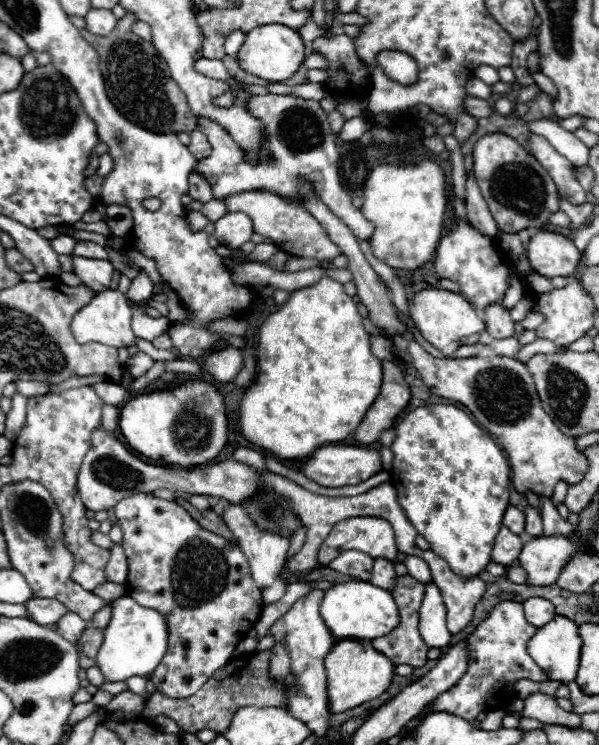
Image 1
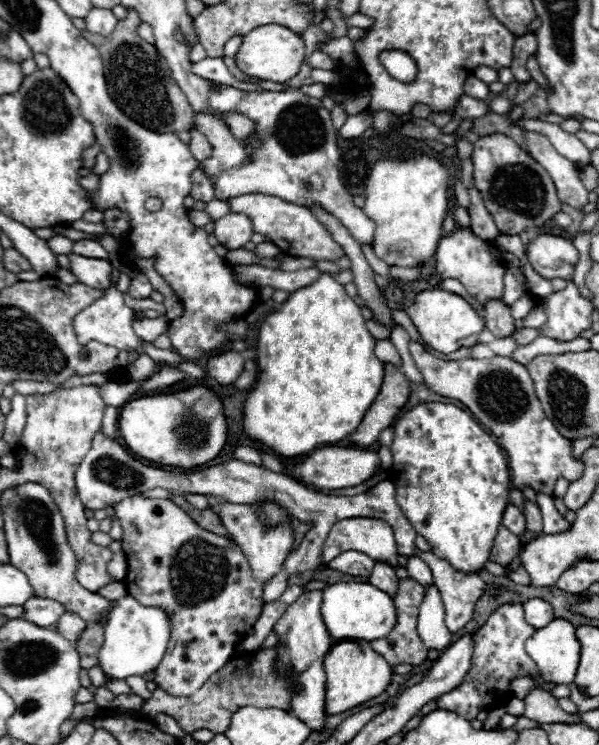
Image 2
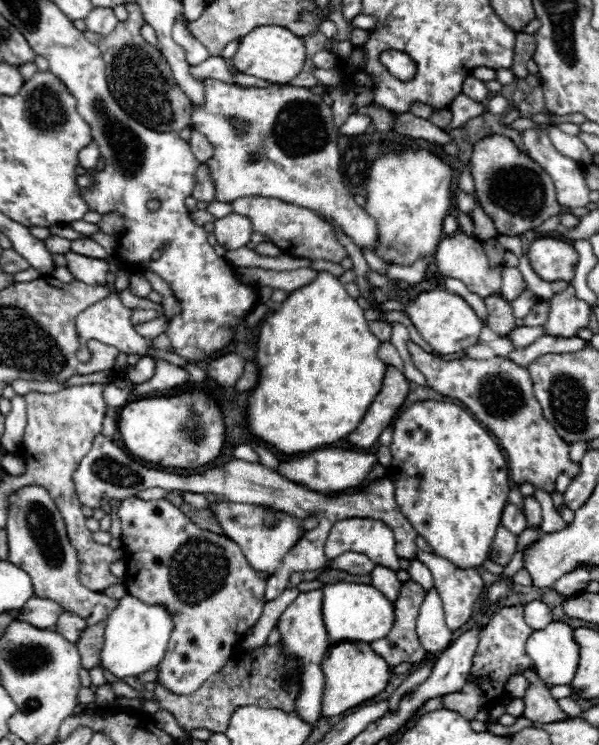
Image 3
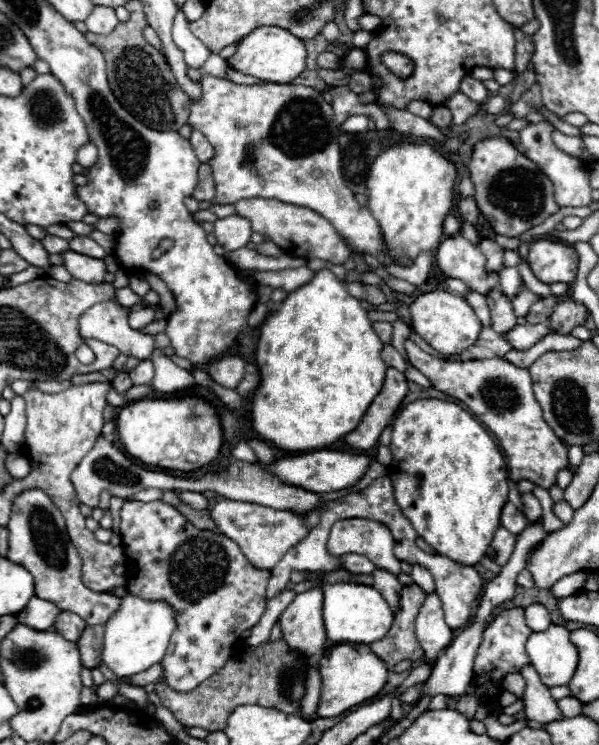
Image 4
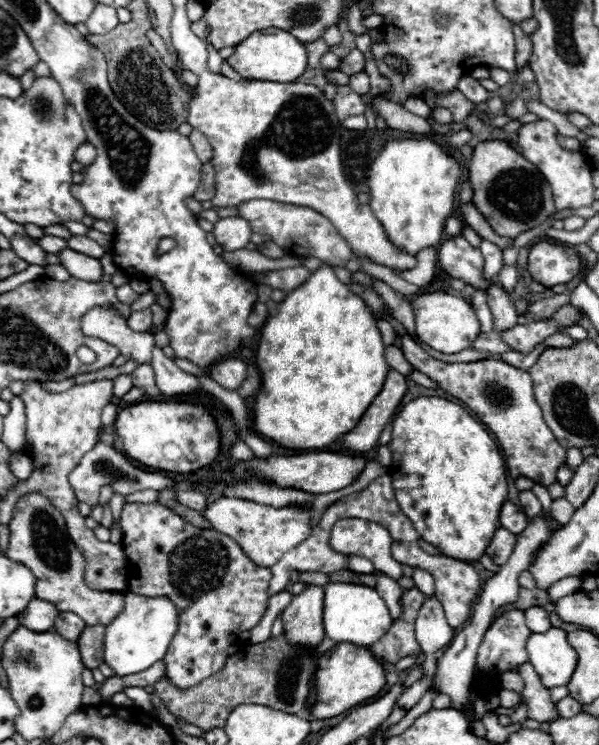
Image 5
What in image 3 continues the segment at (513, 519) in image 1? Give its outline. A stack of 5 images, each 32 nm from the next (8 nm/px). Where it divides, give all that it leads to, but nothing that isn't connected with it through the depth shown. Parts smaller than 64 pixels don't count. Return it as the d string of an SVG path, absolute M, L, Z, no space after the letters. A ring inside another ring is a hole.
M506 504L504 512L502 512L502 526L508 528L512 534L520 534L527 528L526 518L514 504Z

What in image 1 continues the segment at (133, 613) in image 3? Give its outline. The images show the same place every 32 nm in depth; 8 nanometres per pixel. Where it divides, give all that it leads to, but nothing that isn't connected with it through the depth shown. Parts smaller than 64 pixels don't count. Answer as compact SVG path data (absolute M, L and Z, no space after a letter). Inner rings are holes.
M134 598L114 600L112 618L104 628L104 642L98 650L98 668L106 682L124 682L130 676L148 676L156 670L168 648L168 622L154 608L144 608Z

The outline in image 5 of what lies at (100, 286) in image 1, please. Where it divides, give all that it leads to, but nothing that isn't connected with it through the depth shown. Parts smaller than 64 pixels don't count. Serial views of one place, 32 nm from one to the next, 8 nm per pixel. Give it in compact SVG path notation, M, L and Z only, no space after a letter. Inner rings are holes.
M64 248L58 252L60 264L66 268L66 272L78 280L86 280L86 282L98 282L102 280L102 266L100 260L90 258L86 254L74 252L70 248Z

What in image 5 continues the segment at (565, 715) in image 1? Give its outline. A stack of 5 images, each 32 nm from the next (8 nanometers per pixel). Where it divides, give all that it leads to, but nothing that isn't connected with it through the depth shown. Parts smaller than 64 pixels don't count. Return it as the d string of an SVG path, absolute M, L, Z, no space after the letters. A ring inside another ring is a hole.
M530 662L518 666L516 672L524 680L522 696L528 702L528 718L538 720L538 722L546 722L546 720L558 718L556 706L550 700L550 692L542 686L542 682L540 682L536 670L530 666Z

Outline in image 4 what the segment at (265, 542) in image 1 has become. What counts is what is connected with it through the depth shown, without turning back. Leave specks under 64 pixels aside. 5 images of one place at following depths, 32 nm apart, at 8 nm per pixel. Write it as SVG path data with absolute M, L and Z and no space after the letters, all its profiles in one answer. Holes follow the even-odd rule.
M222 498L214 502L208 508L208 512L214 524L218 526L218 530L226 534L228 538L232 538L234 542L238 542L246 558L250 558L250 562L262 570L272 570L278 564L278 560L282 560L282 556L292 546L296 546L300 540L304 540L310 532L306 526L306 516L300 516L290 510L266 508L266 506L252 504L252 502L238 502L238 500Z

